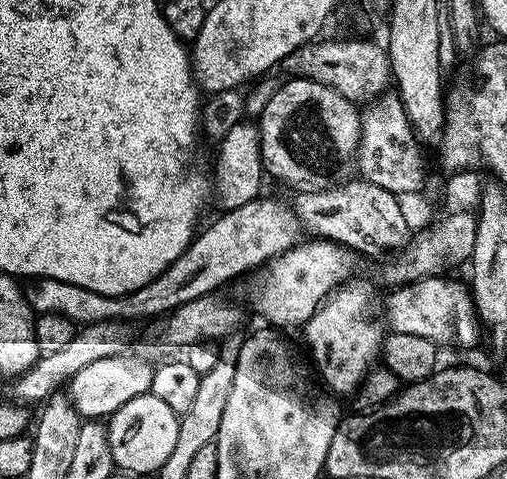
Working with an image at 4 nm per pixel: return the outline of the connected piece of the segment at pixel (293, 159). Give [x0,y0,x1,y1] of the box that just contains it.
[259,77,361,190]

